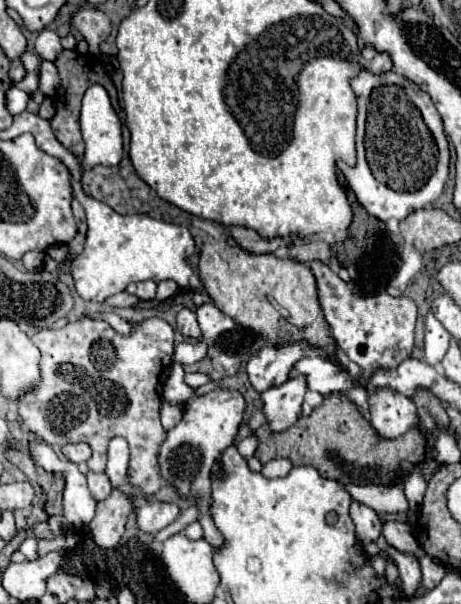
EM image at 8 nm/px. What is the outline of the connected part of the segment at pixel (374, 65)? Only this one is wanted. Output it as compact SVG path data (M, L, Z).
M376 53L376 57L368 63L368 71L374 75L386 73L390 69L392 69L392 59L388 59L388 55L384 55L384 53Z

